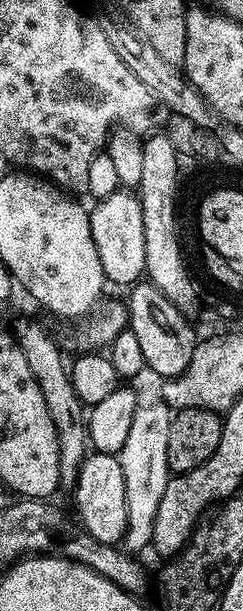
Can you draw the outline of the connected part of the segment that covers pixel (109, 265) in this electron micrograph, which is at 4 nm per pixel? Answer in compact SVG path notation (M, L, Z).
M118 191L100 198L94 209L88 210L91 223L91 239L95 241L95 251L99 253L99 263L103 265L106 282L124 287L132 287L142 280L145 273L145 240L143 239L143 211L141 202L132 192Z

